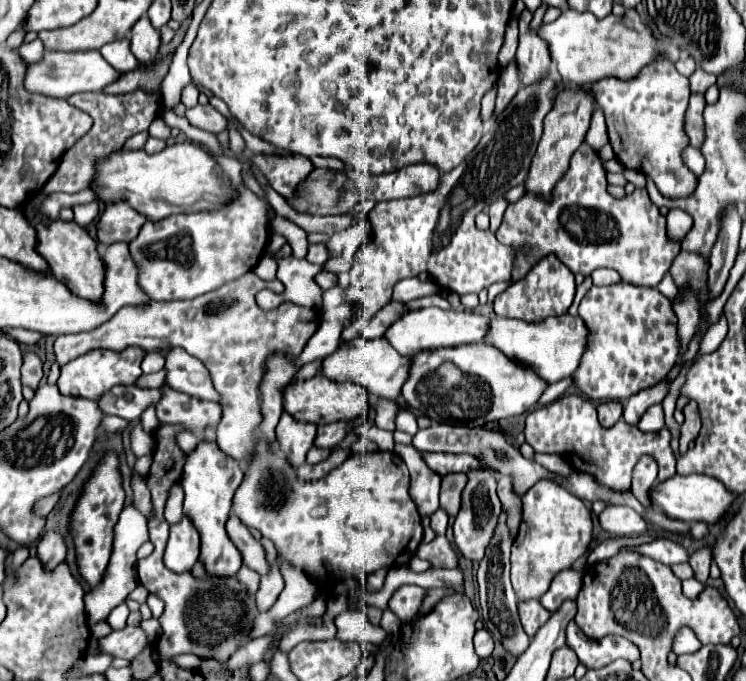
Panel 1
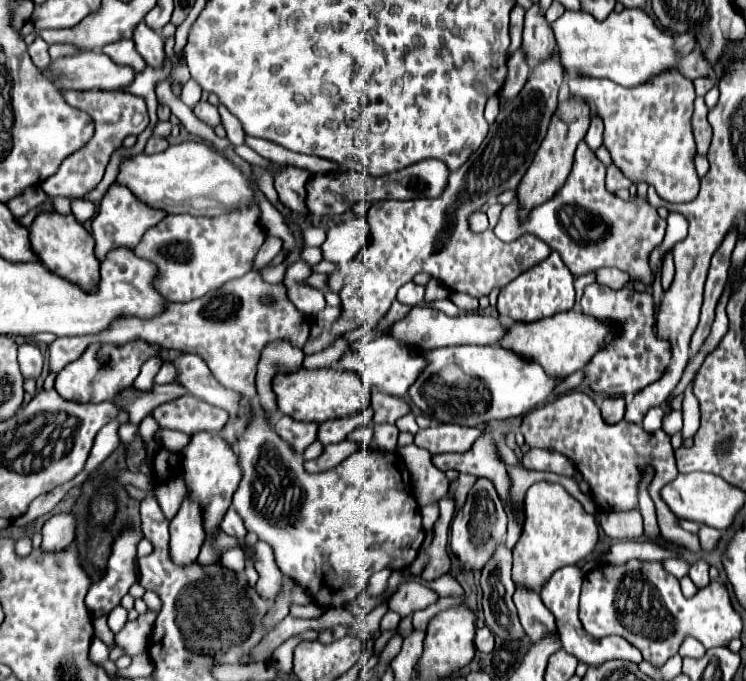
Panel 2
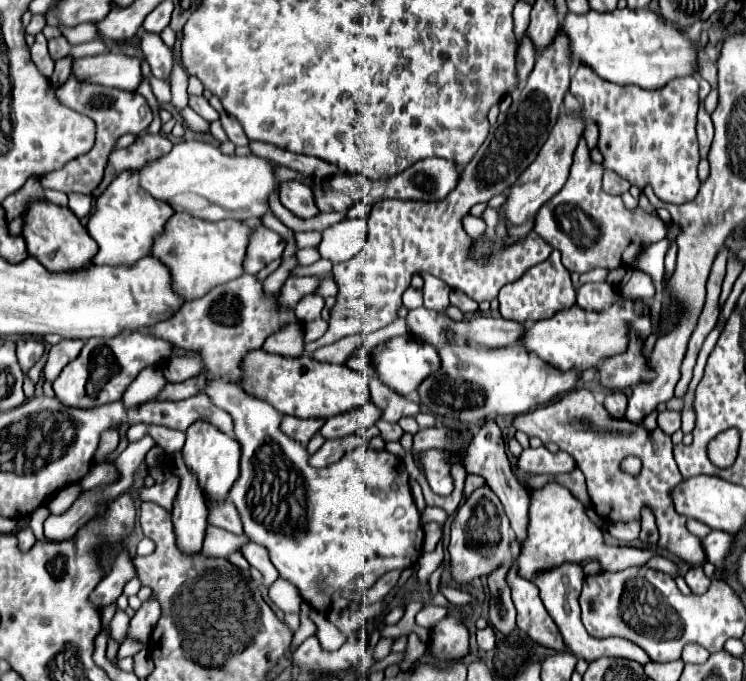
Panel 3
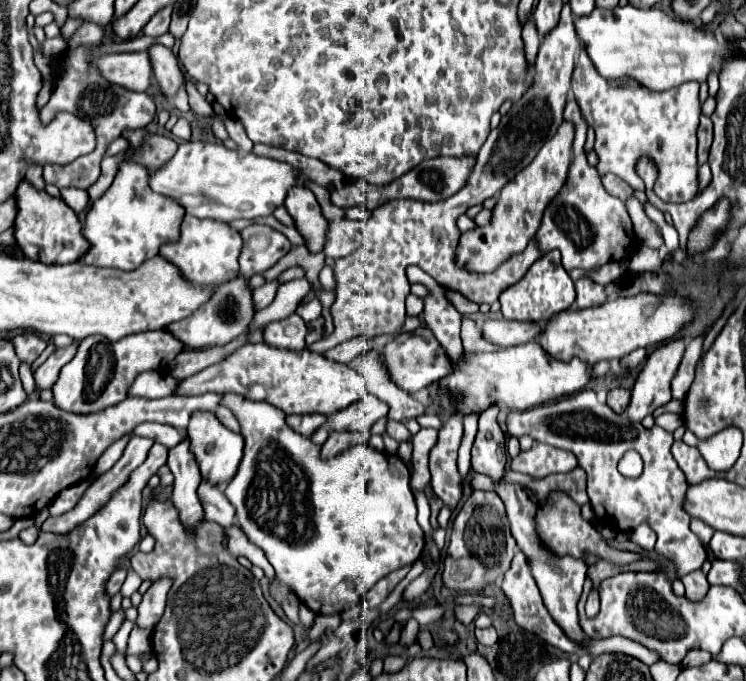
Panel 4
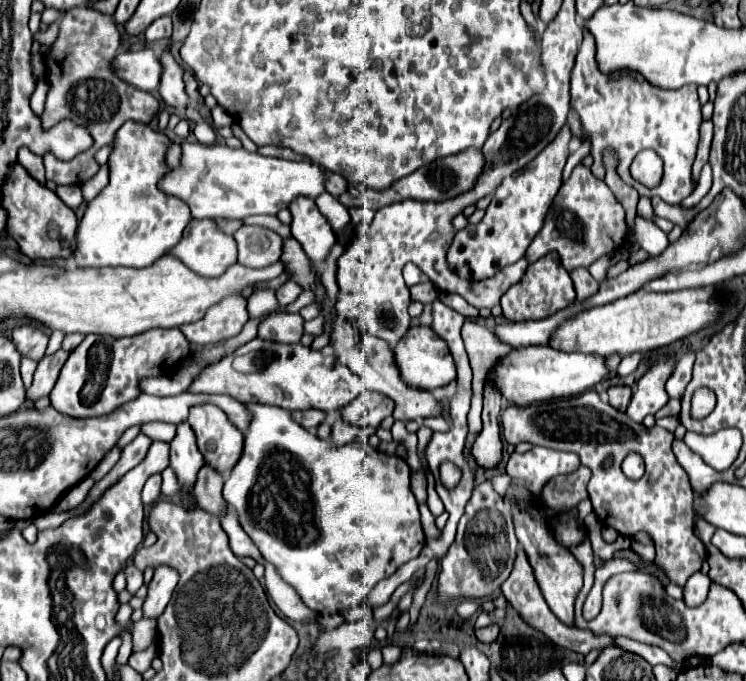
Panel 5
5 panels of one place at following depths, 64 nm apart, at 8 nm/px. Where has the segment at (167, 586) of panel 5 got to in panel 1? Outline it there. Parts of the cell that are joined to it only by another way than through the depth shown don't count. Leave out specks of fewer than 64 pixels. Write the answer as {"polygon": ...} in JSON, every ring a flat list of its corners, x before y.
{"polygon":[[126,626,122,630,112,630,108,636,98,640,98,654,110,654,112,658,134,658,144,646,148,646,146,634,140,626]]}

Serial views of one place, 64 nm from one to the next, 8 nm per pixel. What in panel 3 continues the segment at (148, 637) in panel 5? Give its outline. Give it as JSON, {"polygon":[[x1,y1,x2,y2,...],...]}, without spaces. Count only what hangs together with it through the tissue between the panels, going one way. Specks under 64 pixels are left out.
{"polygon":[[126,639,119,647,118,658,133,657,134,654,145,648,146,646,135,640]]}

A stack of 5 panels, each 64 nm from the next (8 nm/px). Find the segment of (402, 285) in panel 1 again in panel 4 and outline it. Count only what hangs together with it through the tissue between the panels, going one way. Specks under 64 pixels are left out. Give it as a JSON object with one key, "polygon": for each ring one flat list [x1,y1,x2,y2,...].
{"polygon":[[410,294,410,296,406,298,406,312,408,312,408,316,422,314,422,308,424,308,424,304,422,304,422,300,420,300,418,296]]}

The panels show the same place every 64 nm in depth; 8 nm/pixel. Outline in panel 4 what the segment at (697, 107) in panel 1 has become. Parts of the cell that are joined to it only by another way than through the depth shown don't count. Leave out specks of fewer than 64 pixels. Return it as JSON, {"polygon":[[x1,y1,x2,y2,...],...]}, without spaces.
{"polygon":[[702,116,698,126,698,162,700,164,708,160,710,144,712,144,712,120,708,116]]}

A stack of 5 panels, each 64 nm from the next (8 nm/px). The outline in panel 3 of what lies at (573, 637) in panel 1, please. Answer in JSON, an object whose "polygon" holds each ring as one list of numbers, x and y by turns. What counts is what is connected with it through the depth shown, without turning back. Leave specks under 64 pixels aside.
{"polygon":[[570,562,562,564,554,570,548,570,548,572,540,574,536,578,540,598,542,598,548,614,554,618,568,652,572,652,578,658,584,658,586,662,594,662,594,660,604,658,604,656,608,656,608,658,618,656,618,658,628,658,628,660,636,660,640,664,646,664,650,660,648,654,640,646,636,646,628,640,622,640,622,638,602,638,602,640,598,640,598,638,588,636,588,632,584,630,584,624,580,620,580,606,578,606,578,596,580,596,580,590,582,590,582,582,584,582,582,566,580,564,570,564]]}

